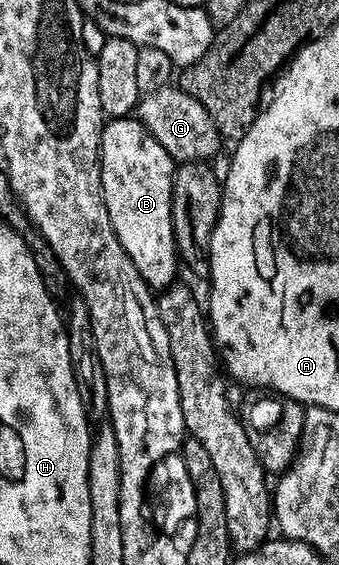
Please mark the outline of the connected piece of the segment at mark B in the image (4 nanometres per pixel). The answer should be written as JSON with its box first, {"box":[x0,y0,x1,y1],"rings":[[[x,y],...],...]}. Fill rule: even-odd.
{"box":[101,118,179,290],"rings":[[[113,118],[108,121],[101,129],[101,193],[105,199],[107,206],[107,214],[113,223],[115,234],[119,238],[119,242],[123,246],[123,250],[127,250],[127,254],[131,258],[131,262],[135,262],[135,270],[139,270],[139,274],[145,279],[145,283],[153,290],[164,290],[178,279],[177,264],[179,268],[179,253],[177,245],[173,240],[173,175],[175,173],[175,161],[169,156],[167,150],[156,141],[155,137],[150,134],[148,129],[137,118]]]}

